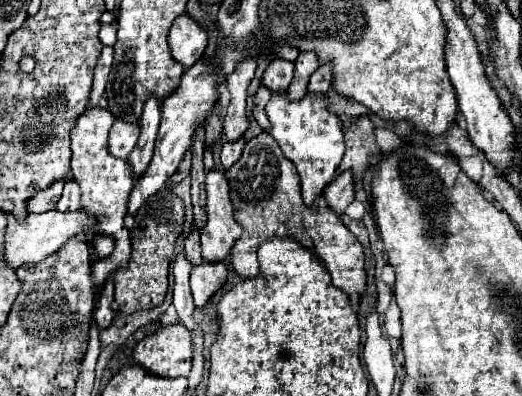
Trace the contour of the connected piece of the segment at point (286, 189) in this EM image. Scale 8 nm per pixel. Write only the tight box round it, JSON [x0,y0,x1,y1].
[225,132,367,296]

